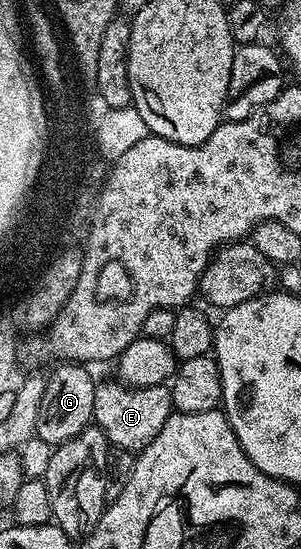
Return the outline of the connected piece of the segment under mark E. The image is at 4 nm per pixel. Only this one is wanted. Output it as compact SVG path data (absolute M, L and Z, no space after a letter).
M111 379L94 386L93 424L104 431L107 441L116 448L141 451L160 435L160 427L175 412L172 395L166 385L153 385L143 389L133 389L117 379Z

